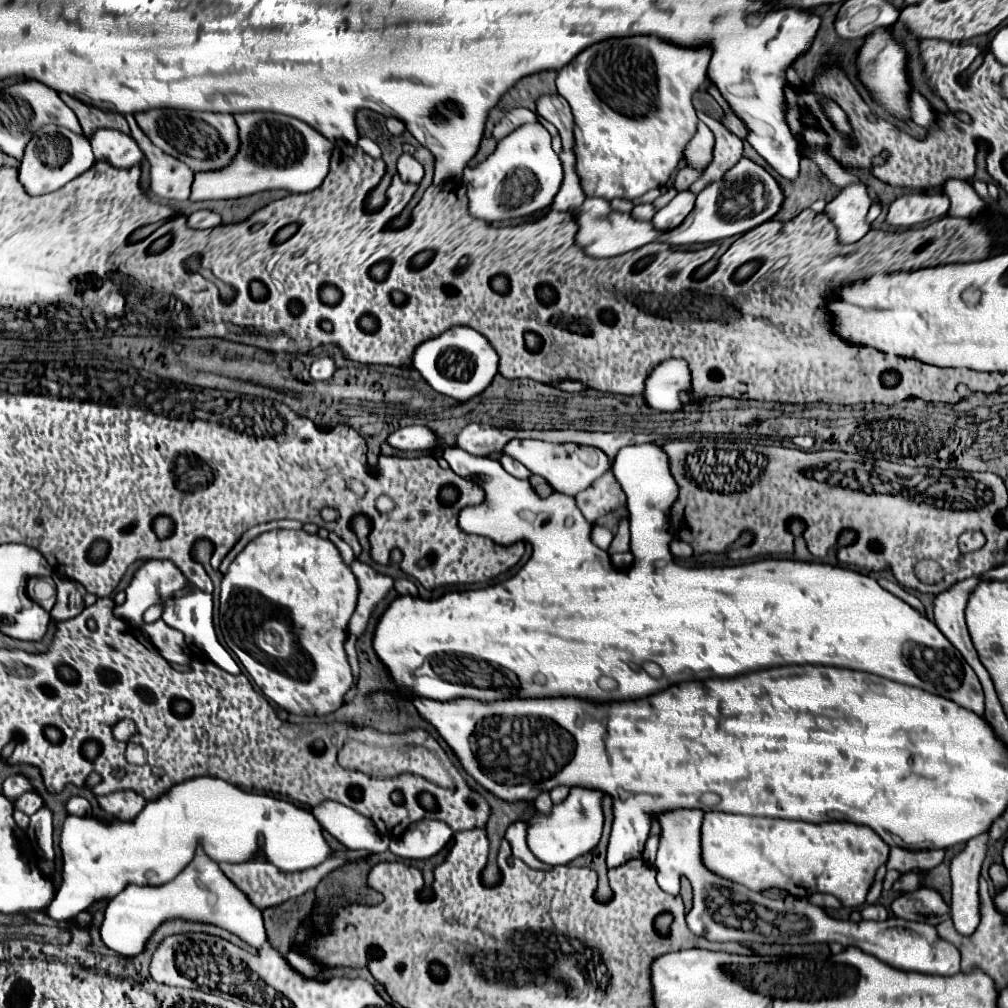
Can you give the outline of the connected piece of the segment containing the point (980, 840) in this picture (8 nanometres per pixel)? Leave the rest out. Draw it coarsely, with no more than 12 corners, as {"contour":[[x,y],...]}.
{"contour":[[989,834],[951,862],[951,918],[961,936],[979,926],[977,878]]}

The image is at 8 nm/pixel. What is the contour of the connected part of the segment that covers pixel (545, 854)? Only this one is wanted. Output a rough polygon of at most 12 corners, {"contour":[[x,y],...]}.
{"contour":[[577,786],[527,820],[535,858],[559,866],[593,850],[601,790]]}

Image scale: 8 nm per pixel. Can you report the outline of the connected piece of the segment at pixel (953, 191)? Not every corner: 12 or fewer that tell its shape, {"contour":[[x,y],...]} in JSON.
{"contour":[[947,180],[951,216],[977,216],[987,206],[965,180]]}

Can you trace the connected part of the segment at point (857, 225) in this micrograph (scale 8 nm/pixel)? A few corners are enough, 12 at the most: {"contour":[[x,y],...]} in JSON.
{"contour":[[849,184],[825,212],[840,243],[867,234],[873,198],[865,184]]}

